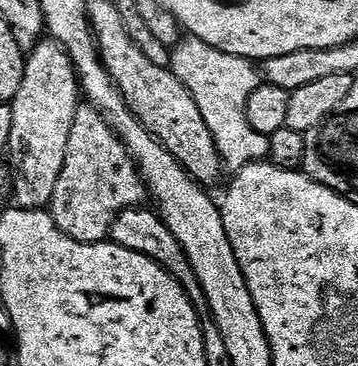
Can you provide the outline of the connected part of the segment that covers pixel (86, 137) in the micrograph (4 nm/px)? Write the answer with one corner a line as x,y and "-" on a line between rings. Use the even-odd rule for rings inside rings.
90,104
78,105
75,121
71,123
71,137
67,140
67,160
63,160
63,172
59,172
59,180
55,180
55,196
48,205
57,227
80,242
103,242
110,237
115,219
125,210
140,207
146,198
141,171
118,131
101,110

